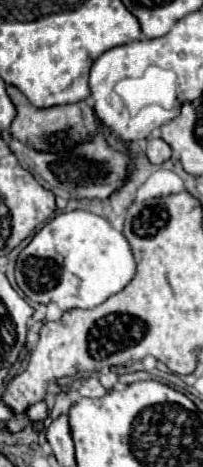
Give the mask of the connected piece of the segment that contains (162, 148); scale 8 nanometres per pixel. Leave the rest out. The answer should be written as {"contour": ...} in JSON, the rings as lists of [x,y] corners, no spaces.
{"contour":[[[150,138],[146,146],[146,156],[152,164],[162,164],[172,156],[172,148],[162,138]]]}

